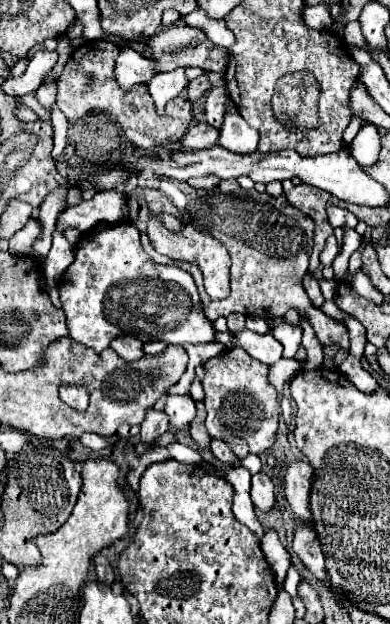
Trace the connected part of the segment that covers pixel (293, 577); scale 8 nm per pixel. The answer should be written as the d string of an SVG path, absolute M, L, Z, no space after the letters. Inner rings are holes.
M292 563L291 567L287 572L287 576L283 585L283 589L291 596L297 596L297 587L300 583L301 576L295 570L294 564Z

